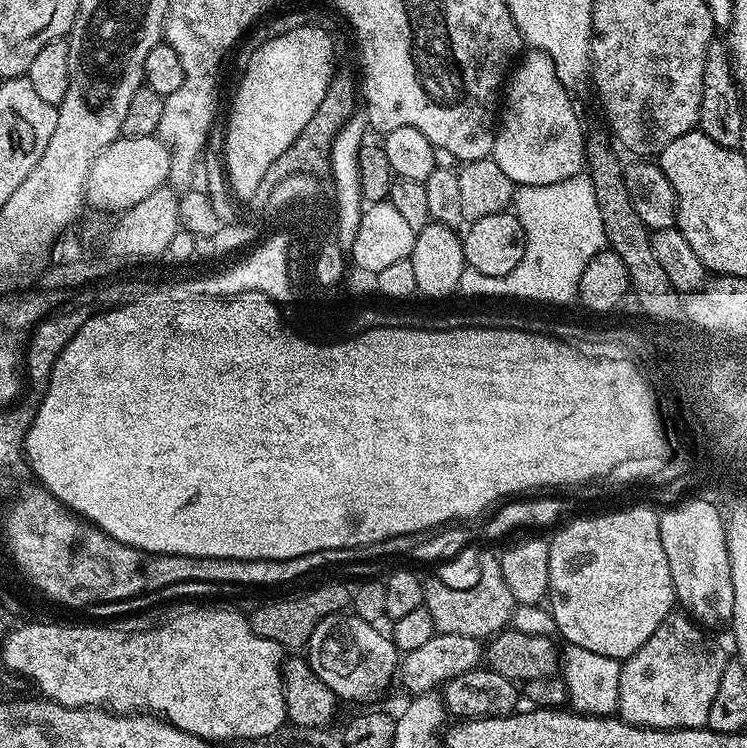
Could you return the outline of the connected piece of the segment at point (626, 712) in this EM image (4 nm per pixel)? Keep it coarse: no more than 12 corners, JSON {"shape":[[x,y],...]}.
{"shape":[[673,612],[622,665],[618,714],[707,725],[729,655]]}

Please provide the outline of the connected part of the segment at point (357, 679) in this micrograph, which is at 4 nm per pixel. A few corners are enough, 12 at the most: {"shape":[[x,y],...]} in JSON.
{"shape":[[345,610],[306,645],[341,701],[368,700],[398,672],[391,635]]}

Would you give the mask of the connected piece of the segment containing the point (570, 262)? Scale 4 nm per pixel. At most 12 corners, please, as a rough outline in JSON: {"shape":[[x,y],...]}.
{"shape":[[588,174],[520,186],[524,257],[468,296],[568,304],[608,244]]}

